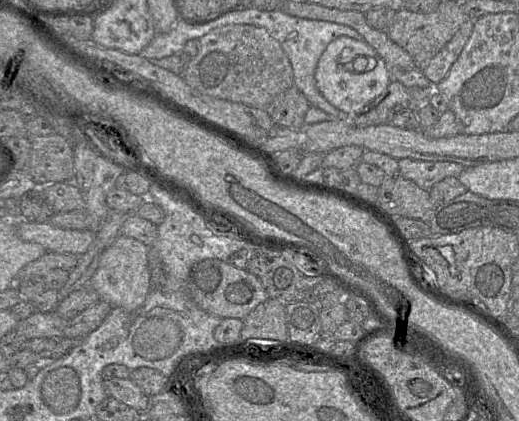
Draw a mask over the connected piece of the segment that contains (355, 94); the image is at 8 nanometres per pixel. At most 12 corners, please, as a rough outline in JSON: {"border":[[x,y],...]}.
{"border":[[341,36],[321,55],[315,82],[342,114],[391,82],[365,40]]}

